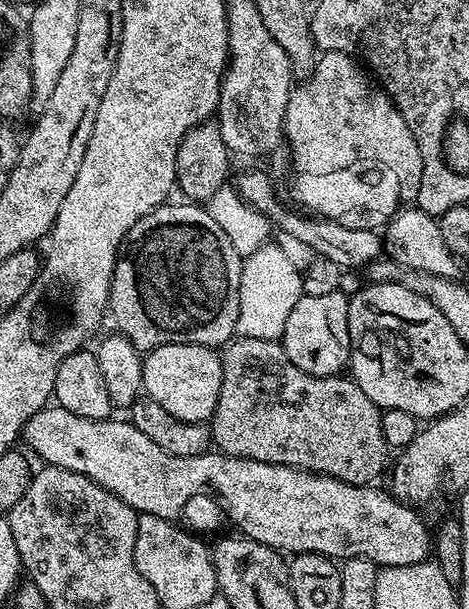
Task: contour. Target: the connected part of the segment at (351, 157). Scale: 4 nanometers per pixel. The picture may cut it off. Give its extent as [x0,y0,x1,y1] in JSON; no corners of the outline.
[284,51,422,230]

